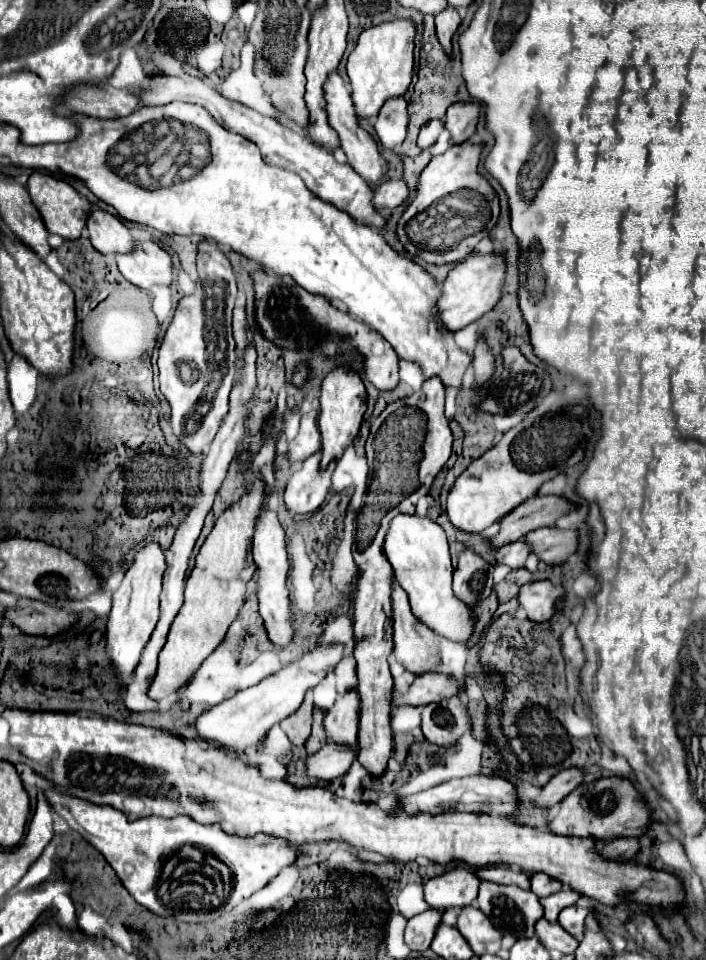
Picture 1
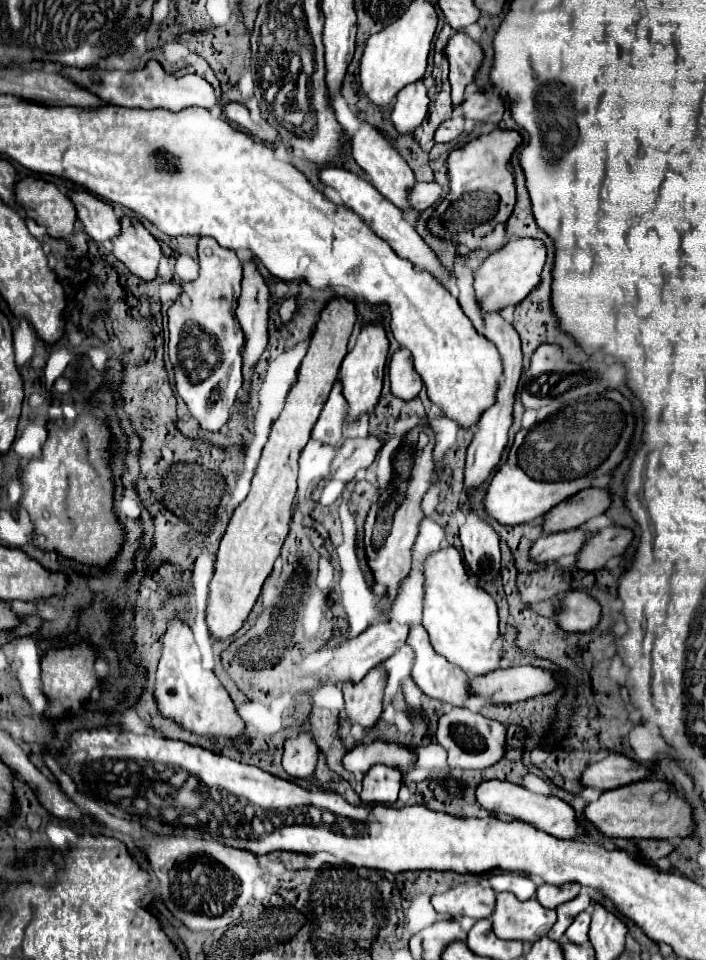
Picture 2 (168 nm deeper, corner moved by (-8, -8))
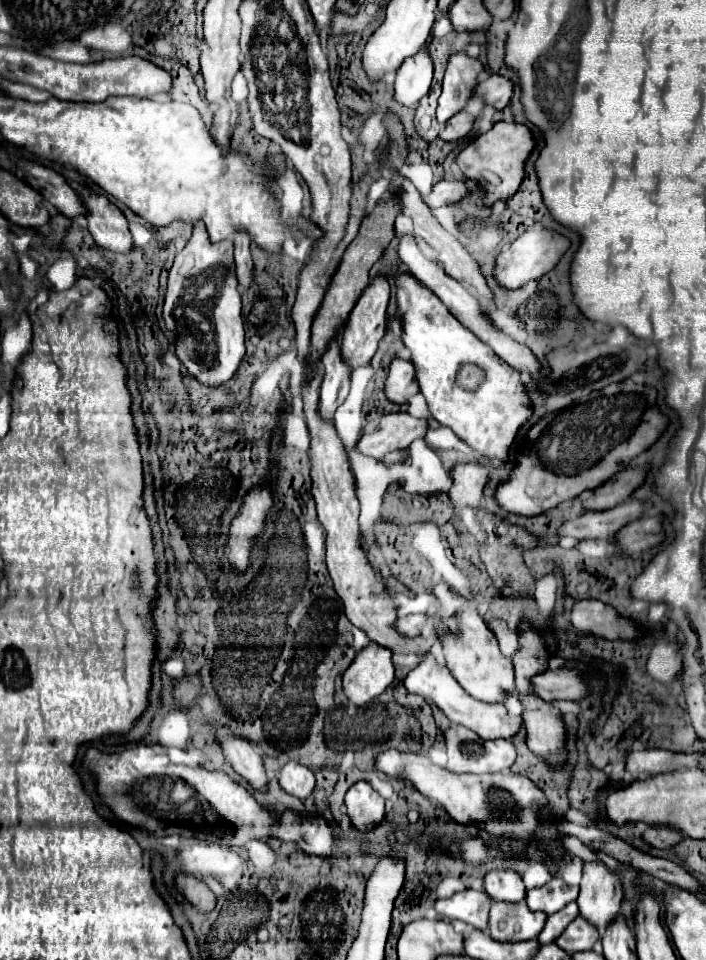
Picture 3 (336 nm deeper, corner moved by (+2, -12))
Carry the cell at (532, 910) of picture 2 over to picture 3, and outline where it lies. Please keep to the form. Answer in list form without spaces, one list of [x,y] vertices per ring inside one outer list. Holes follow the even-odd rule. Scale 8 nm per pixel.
[[[524,900],[520,904],[494,902],[490,908],[488,928],[492,938],[498,942],[534,940],[538,938],[544,924],[546,924],[546,914],[530,912]]]

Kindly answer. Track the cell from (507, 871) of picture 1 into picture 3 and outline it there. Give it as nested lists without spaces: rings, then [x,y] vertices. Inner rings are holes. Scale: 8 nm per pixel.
[[[492,870],[484,876],[484,890],[492,900],[500,902],[522,902],[524,882],[514,870]]]

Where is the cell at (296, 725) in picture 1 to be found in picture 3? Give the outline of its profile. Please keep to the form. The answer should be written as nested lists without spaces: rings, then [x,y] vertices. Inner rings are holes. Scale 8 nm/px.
[[[290,760],[280,770],[280,786],[288,794],[292,794],[300,800],[306,800],[310,796],[310,792],[314,790],[314,774],[304,764]]]

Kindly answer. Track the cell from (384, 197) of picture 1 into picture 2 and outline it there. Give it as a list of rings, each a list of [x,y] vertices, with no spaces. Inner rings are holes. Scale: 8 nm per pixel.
[[[428,182],[428,184],[416,184],[414,190],[410,192],[410,202],[416,210],[426,210],[430,206],[434,206],[442,196],[442,186],[436,182]]]

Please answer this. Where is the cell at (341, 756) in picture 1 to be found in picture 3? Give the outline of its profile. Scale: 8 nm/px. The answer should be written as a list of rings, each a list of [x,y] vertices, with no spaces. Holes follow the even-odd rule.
[[[394,748],[378,754],[376,768],[388,776],[398,776],[404,782],[410,782],[420,794],[430,798],[434,804],[442,806],[456,822],[474,824],[494,836],[520,838],[524,842],[528,842],[530,834],[538,828],[536,812],[542,804],[548,802],[546,796],[526,776],[510,772],[454,774],[442,766],[432,764],[426,756],[400,752]]]

